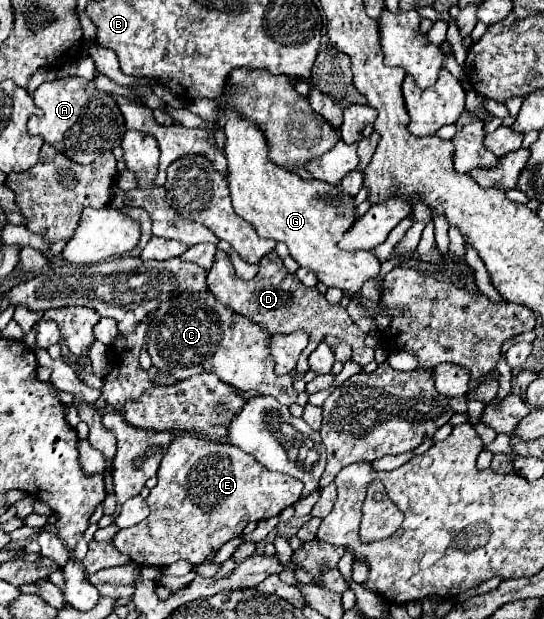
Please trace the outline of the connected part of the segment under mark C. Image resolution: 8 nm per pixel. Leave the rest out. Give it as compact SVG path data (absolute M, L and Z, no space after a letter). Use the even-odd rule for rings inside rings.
M203 291L201 295L181 295L181 299L161 303L151 315L153 323L149 323L147 351L153 365L169 369L175 379L183 381L207 371L215 373L223 383L237 391L259 391L261 395L275 397L287 407L297 401L293 377L275 375L273 371L273 359L267 347L269 333L243 315L229 311L223 303L217 303L209 291Z

